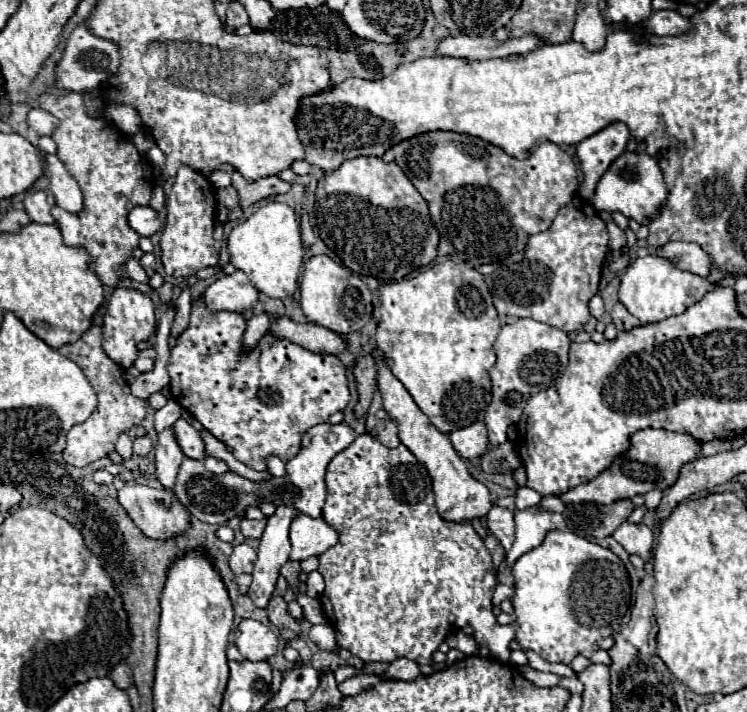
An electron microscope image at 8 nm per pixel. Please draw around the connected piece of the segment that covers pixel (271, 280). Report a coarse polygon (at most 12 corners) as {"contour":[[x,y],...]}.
{"contour":[[267,203],[231,231],[233,267],[273,299],[295,293],[295,211]]}

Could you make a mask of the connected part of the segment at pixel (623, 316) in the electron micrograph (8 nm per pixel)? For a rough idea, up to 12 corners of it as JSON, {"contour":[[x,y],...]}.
{"contour":[[617,303],[611,311],[611,321],[617,327],[629,331],[639,327],[639,319]]}

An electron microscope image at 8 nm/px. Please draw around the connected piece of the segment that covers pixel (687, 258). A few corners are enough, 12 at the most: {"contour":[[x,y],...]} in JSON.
{"contour":[[671,241],[657,249],[683,271],[707,277],[713,261],[695,243]]}

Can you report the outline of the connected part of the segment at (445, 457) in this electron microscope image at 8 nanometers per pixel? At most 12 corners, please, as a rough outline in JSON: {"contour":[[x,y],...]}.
{"contour":[[381,351],[377,391],[401,443],[425,465],[439,515],[485,517],[489,489],[471,477]]}

